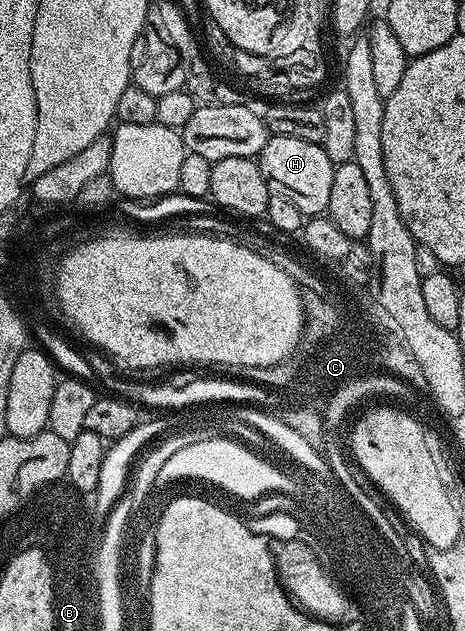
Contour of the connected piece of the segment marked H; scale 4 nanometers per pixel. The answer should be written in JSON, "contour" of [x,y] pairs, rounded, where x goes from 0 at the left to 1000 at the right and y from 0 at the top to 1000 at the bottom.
{"contour":[[[581,214],[561,239],[557,258],[585,309],[617,314],[617,320],[634,320],[634,326],[643,326],[658,344],[673,342],[665,345],[705,338],[720,261],[712,250],[703,250],[688,228],[652,225],[652,219]]]}

